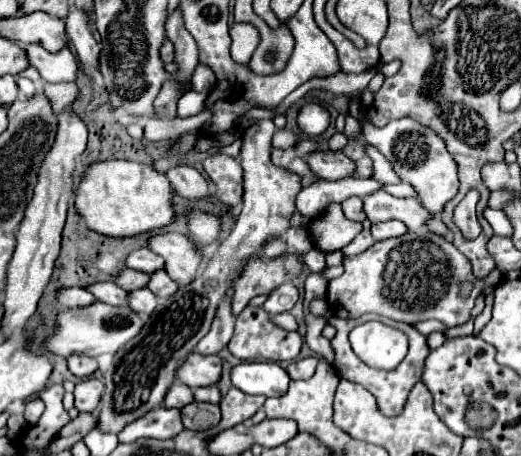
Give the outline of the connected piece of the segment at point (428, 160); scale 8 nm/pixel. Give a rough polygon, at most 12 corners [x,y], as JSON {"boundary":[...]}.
{"boundary":[[403,117],[363,135],[433,213],[459,189],[431,127]]}

